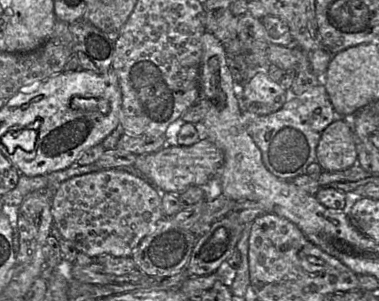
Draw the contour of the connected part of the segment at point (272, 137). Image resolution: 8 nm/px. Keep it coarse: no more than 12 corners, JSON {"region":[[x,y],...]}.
{"region":[[321,83],[276,112],[243,110],[266,168],[286,181],[316,161],[338,115]]}

